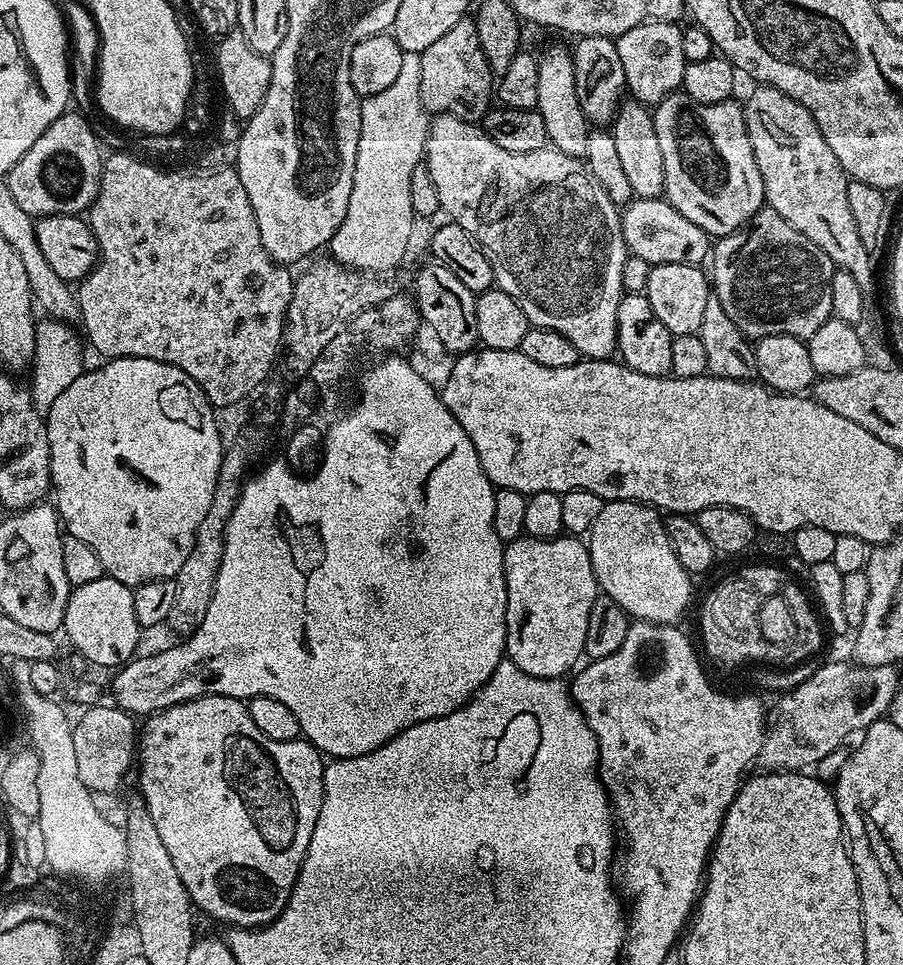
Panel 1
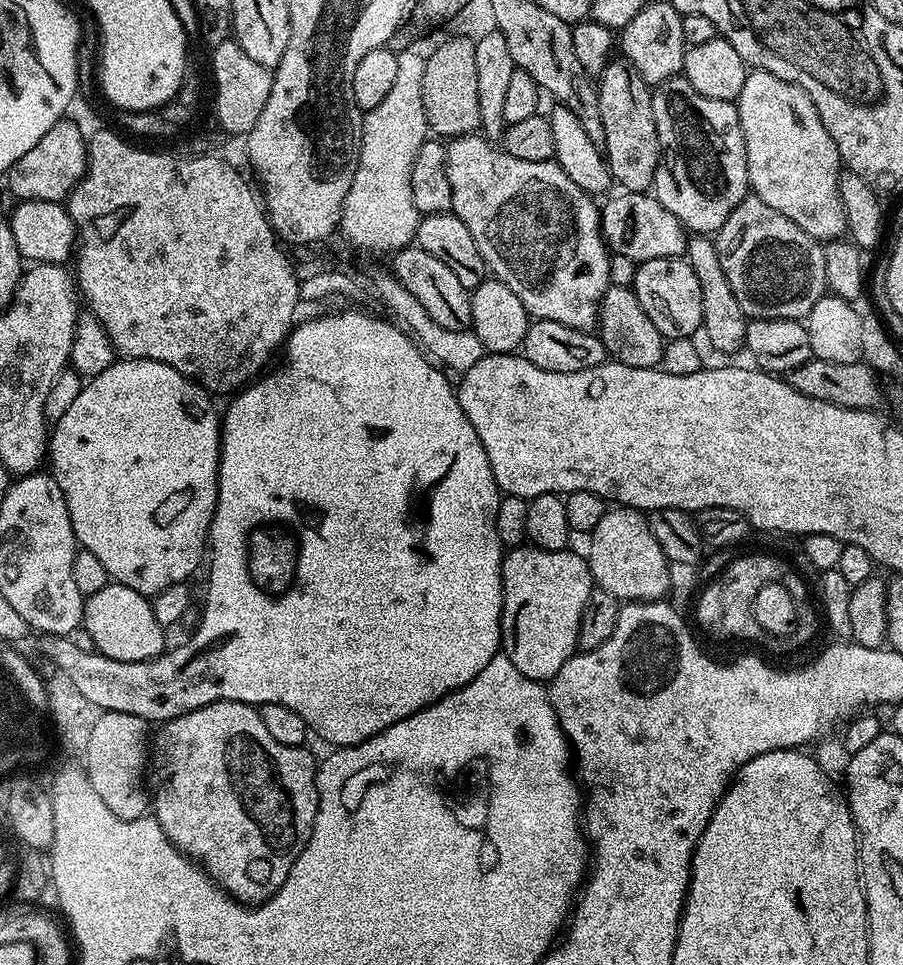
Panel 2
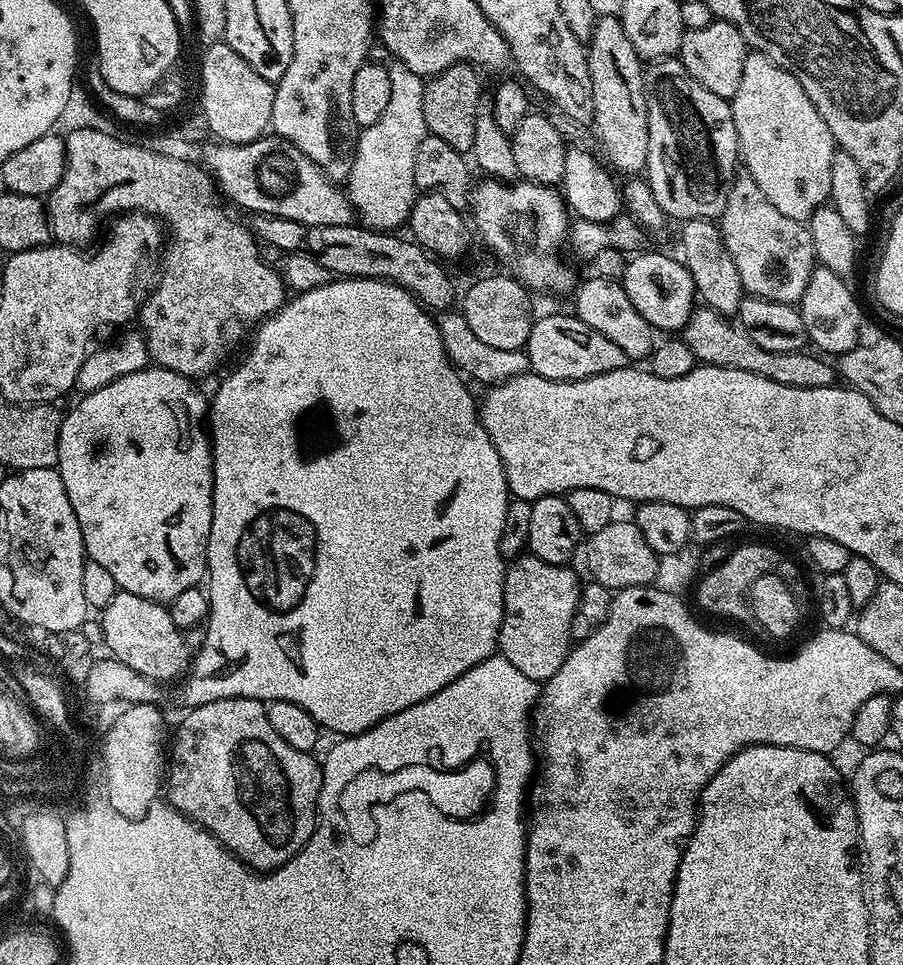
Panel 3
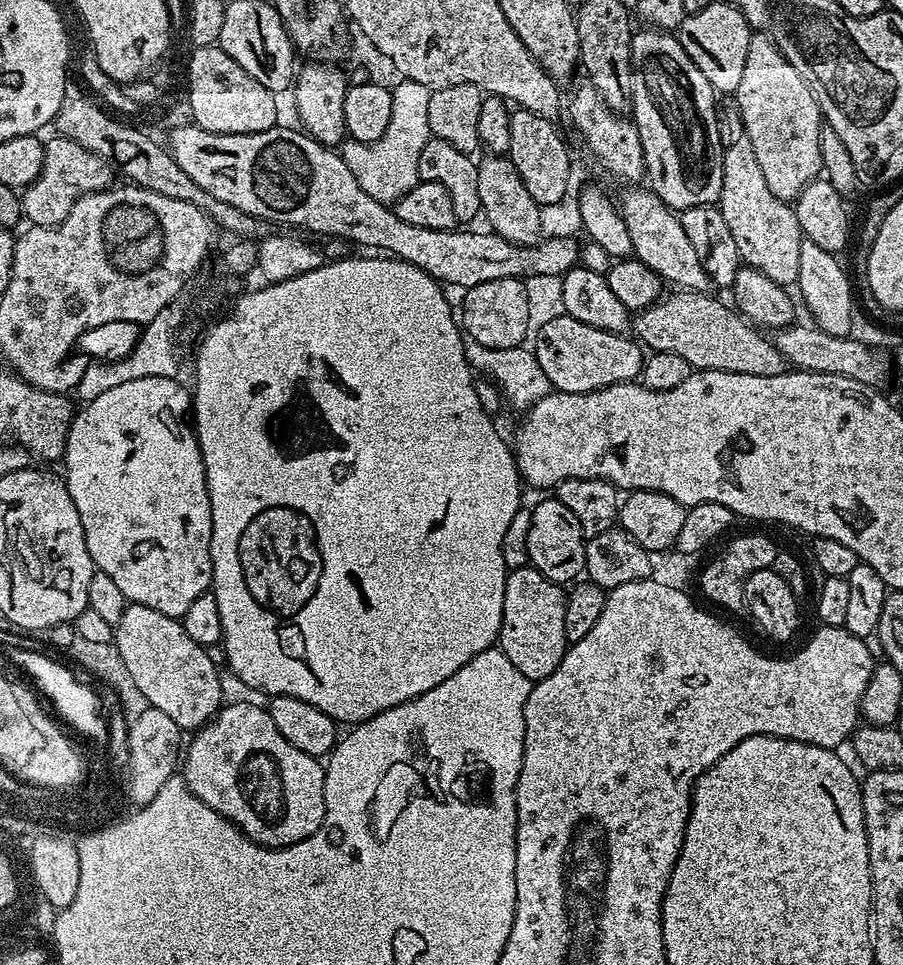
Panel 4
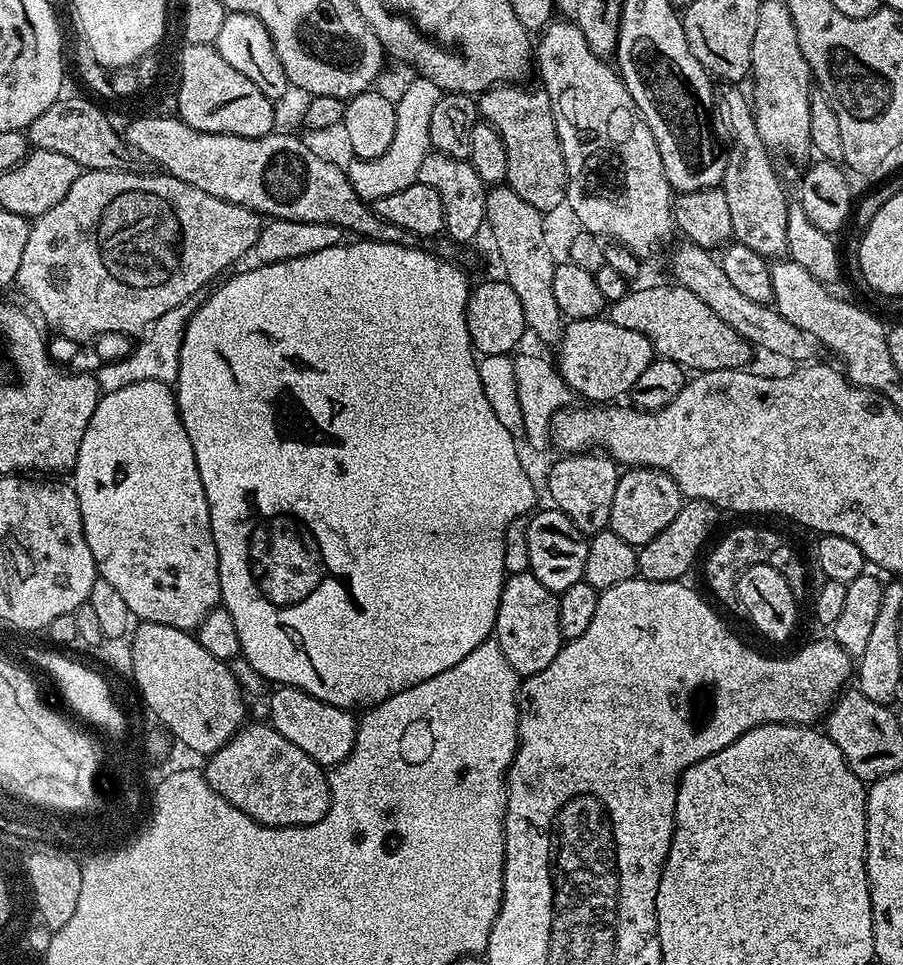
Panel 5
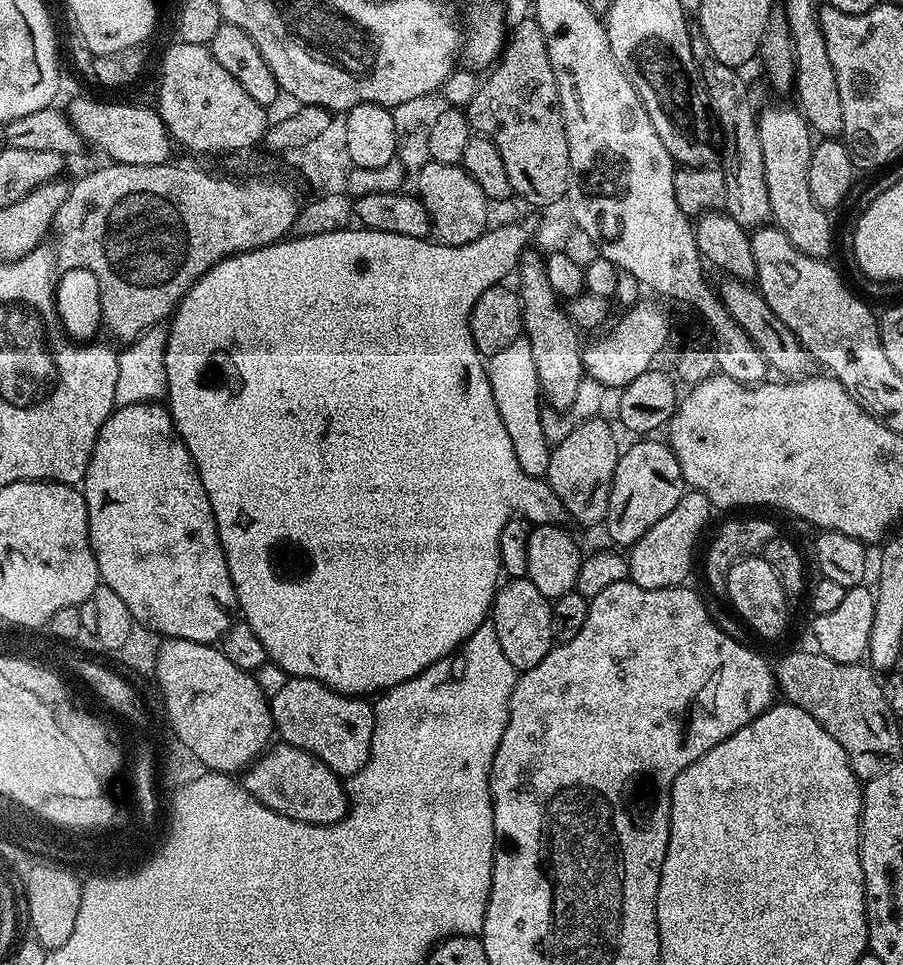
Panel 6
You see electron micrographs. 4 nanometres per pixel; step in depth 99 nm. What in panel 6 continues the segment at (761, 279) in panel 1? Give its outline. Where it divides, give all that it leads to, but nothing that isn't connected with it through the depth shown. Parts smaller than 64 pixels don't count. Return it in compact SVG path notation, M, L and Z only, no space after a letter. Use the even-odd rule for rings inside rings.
M699 34L692 37L692 52L703 67L700 76L708 95L708 106L715 123L724 132L732 132L732 149L728 152L728 168L723 169L726 190L723 207L730 218L745 230L755 230L772 220L770 190L766 190L766 162L762 162L762 142L758 138L758 116L752 112L752 96L748 84L737 69L713 59L712 51ZM709 63L709 64L708 64ZM708 64L708 65L704 65Z

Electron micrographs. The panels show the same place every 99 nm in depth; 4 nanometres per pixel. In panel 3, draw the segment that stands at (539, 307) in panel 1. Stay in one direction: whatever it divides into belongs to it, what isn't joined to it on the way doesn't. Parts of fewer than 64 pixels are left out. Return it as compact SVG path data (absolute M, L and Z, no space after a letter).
M484 178L473 187L470 197L470 216L474 221L475 231L484 239L484 244L505 264L507 271L515 276L525 288L568 288L577 283L572 268L564 264L560 257L560 248L565 247L570 227L570 212L563 195L555 187L536 184L532 180L521 179L519 182L505 182L495 178Z

